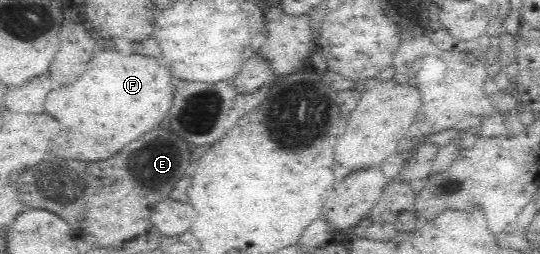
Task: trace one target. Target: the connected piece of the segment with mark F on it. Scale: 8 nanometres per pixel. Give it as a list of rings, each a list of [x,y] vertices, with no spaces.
[[[101,51],[91,57],[87,73],[79,81],[47,95],[45,111],[57,117],[63,127],[59,141],[55,141],[55,153],[61,159],[77,161],[109,159],[127,143],[157,127],[167,117],[171,101],[173,85],[169,69],[155,57]]]

